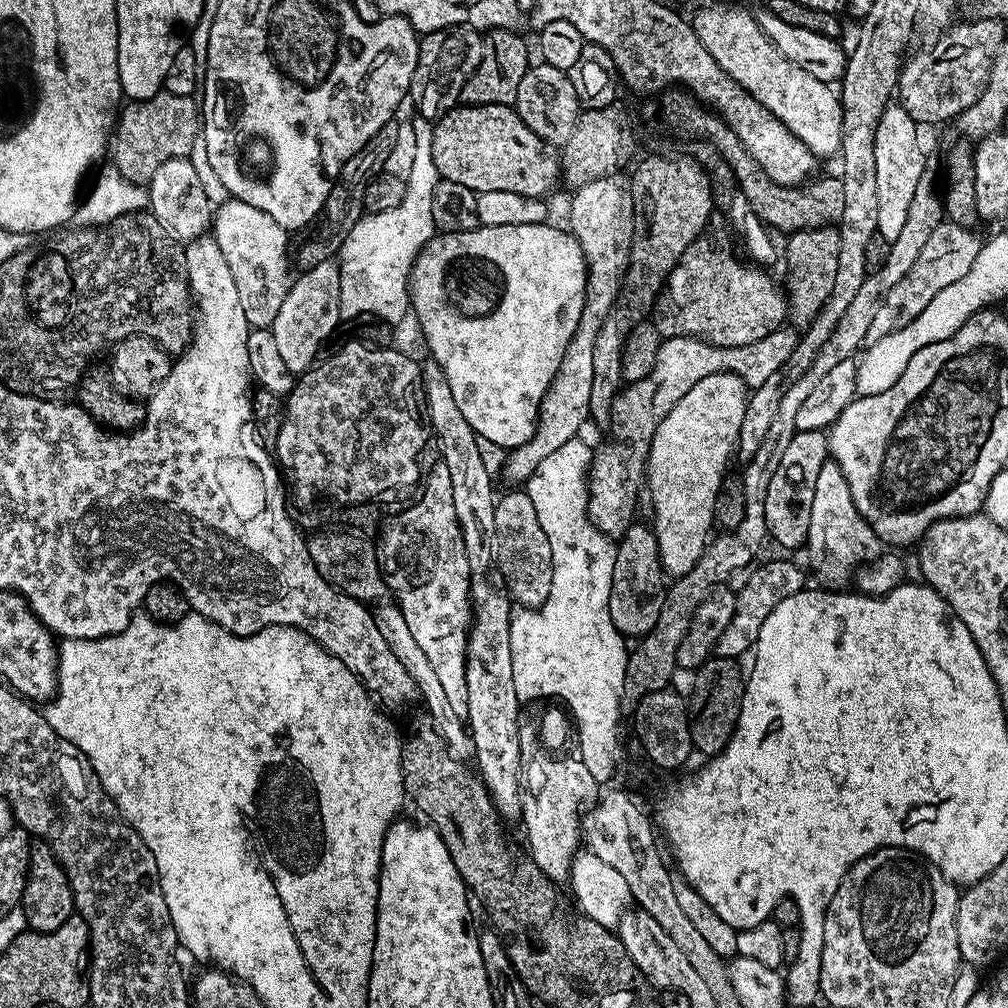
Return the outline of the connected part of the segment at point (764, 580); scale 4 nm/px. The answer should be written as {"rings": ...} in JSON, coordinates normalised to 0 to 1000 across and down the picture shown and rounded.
{"rings":[[[762,556],[755,563],[747,563],[744,577],[740,577],[740,581],[736,581],[736,585],[730,588],[728,613],[724,613],[724,621],[720,621],[716,633],[712,633],[709,650],[734,653],[737,647],[745,648],[750,642],[756,617],[764,613],[764,605],[768,605],[768,601],[772,601],[776,593],[784,593],[784,589],[793,587],[798,582],[797,565],[782,556]]]}

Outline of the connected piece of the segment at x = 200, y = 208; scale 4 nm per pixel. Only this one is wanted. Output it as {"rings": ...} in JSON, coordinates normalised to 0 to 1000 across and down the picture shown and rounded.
{"rings":[[[169,157],[157,165],[151,179],[145,184],[151,214],[157,216],[160,224],[180,240],[203,233],[207,229],[212,213],[212,202],[211,199],[206,199],[202,179],[189,161],[190,159],[187,157]]]}

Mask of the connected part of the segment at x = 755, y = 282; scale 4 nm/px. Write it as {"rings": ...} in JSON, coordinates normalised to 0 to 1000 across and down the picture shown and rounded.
{"rings":[[[708,212],[702,218],[700,229],[677,252],[659,283],[658,290],[651,297],[651,305],[645,314],[657,335],[664,333],[690,333],[701,341],[717,345],[744,343],[752,335],[760,335],[769,325],[779,320],[782,313],[782,300],[777,289],[772,287],[771,279],[756,266],[743,264],[733,253],[726,251],[723,231],[720,229],[720,218],[717,213]]]}

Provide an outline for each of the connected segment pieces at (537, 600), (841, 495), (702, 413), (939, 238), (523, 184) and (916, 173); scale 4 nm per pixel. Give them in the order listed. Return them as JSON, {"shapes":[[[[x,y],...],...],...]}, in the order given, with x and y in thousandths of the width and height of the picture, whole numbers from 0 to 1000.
{"shapes":[[[[504,486],[492,497],[490,506],[490,534],[488,554],[505,592],[515,602],[536,603],[546,593],[548,579],[548,551],[546,538],[534,519],[530,498],[526,498],[523,487]]],[[[824,454],[818,455],[817,460],[812,466],[812,474],[808,478],[808,498],[804,498],[804,526],[800,537],[801,544],[802,552],[806,555],[806,563],[810,566],[811,573],[817,578],[814,580],[817,581],[840,580],[837,578],[840,575],[842,578],[847,565],[870,556],[879,544],[877,537],[869,533],[867,526],[859,518],[859,514],[855,514],[855,510],[851,510],[851,502],[847,502],[843,482],[839,478],[835,466],[829,461],[829,457]]],[[[709,369],[700,375],[696,375],[696,379],[690,380],[689,383],[685,383],[685,388],[678,393],[677,399],[673,399],[673,403],[669,403],[669,407],[665,407],[665,411],[661,411],[661,415],[653,421],[653,427],[649,427],[649,435],[645,438],[645,450],[643,451],[643,463],[641,465],[641,488],[642,491],[643,488],[647,491],[647,504],[651,507],[649,527],[653,538],[653,546],[655,547],[655,562],[664,572],[674,573],[685,569],[685,565],[688,565],[688,558],[692,558],[692,554],[696,554],[698,543],[701,542],[704,533],[707,531],[708,494],[712,494],[712,482],[718,477],[718,473],[723,467],[722,455],[728,452],[731,447],[734,428],[736,427],[736,411],[740,411],[743,392],[743,386],[738,378],[733,377],[728,370]]],[[[936,218],[923,230],[923,235],[915,244],[915,249],[911,252],[910,259],[903,266],[899,275],[895,276],[891,283],[883,288],[875,304],[872,305],[870,313],[863,319],[863,324],[859,327],[859,335],[856,342],[861,344],[879,335],[889,326],[897,326],[911,315],[915,309],[919,308],[923,300],[927,298],[932,289],[937,288],[950,277],[956,276],[962,270],[966,262],[966,257],[973,248],[975,239],[968,234],[968,230],[963,226],[950,224],[941,218]]],[[[460,103],[441,111],[429,123],[429,156],[438,179],[454,181],[473,192],[506,188],[510,192],[540,196],[551,183],[557,182],[557,156],[553,148],[534,137],[534,133],[518,121],[511,106],[502,103]]],[[[882,105],[873,114],[867,133],[867,173],[871,179],[871,224],[872,237],[883,240],[891,236],[903,208],[903,198],[907,188],[911,188],[911,179],[915,177],[919,155],[913,148],[915,135],[909,131],[909,121],[894,105]]]]}

